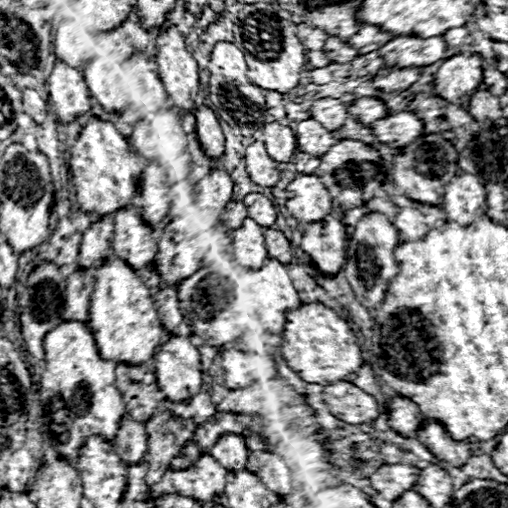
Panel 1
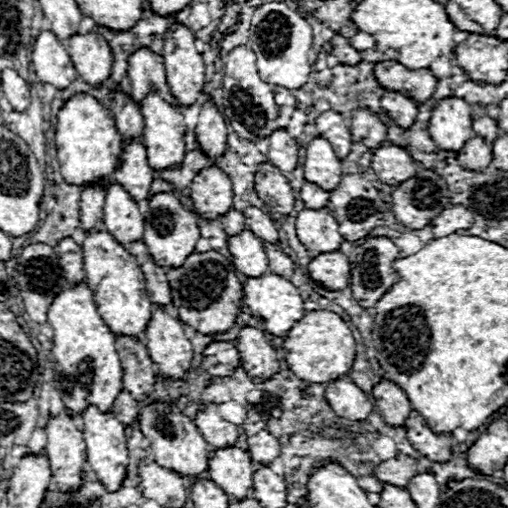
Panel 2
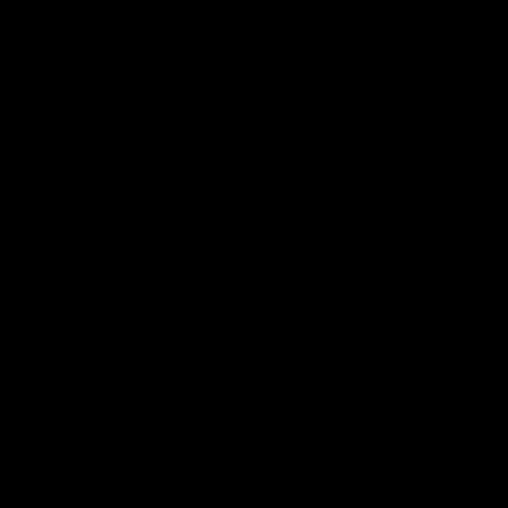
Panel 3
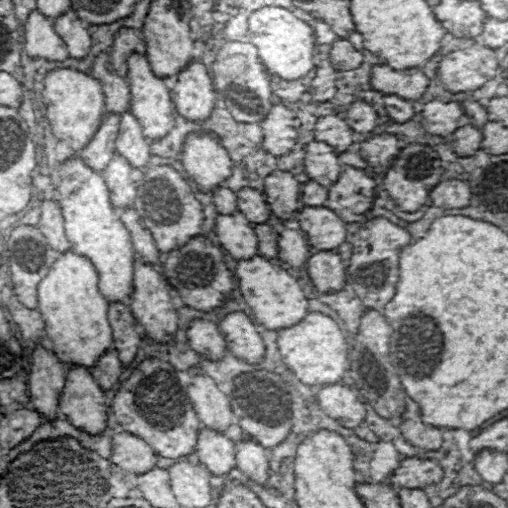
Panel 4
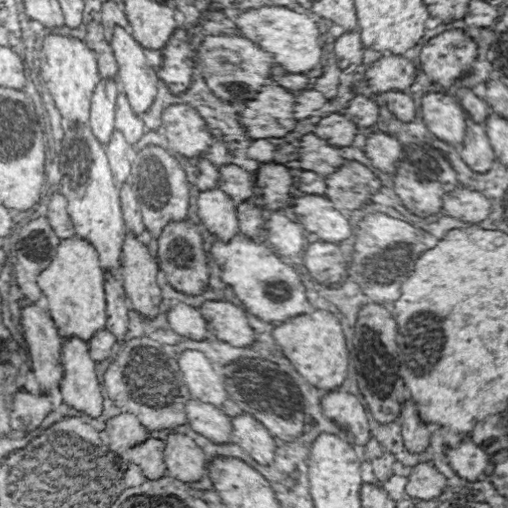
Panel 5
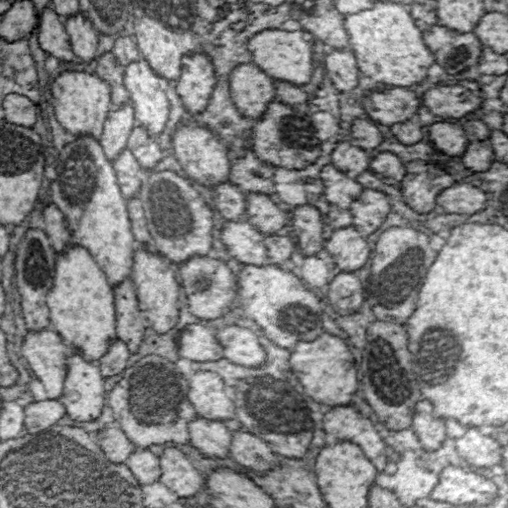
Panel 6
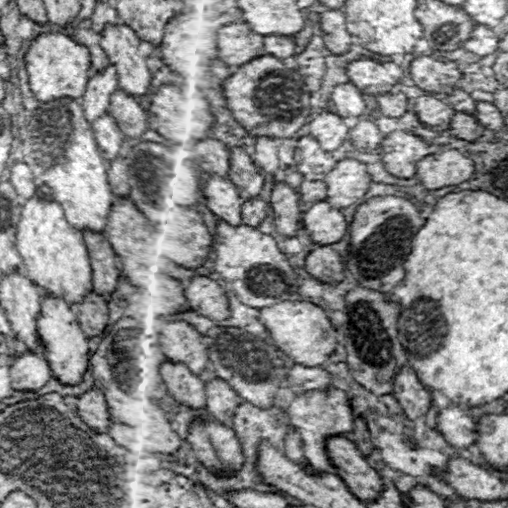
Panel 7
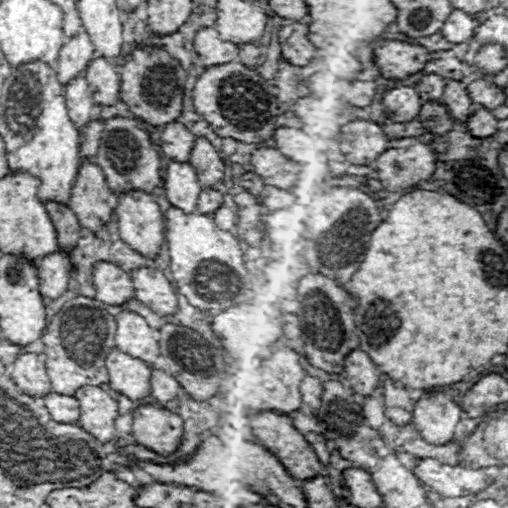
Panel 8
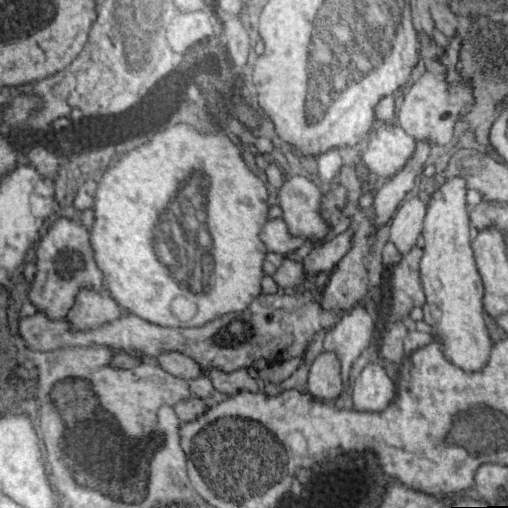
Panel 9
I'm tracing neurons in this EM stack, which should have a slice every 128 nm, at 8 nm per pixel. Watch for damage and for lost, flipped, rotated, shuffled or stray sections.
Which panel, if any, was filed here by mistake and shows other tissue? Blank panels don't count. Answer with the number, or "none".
9

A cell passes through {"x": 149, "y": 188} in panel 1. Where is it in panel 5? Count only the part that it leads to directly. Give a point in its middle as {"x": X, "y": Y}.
{"x": 132, "y": 129}

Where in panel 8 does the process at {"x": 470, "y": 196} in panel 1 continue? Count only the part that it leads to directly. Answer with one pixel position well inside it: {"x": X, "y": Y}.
{"x": 412, "y": 162}

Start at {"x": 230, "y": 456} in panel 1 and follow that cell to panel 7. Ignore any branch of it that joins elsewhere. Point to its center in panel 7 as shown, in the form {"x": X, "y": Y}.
{"x": 182, "y": 343}

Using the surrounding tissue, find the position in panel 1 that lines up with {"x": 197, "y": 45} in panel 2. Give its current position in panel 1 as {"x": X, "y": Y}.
{"x": 182, "y": 29}

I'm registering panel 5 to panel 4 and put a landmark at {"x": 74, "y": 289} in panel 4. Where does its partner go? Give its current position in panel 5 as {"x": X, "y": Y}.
{"x": 78, "y": 284}

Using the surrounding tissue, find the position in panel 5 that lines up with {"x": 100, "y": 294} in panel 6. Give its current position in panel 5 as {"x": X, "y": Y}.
{"x": 89, "y": 258}

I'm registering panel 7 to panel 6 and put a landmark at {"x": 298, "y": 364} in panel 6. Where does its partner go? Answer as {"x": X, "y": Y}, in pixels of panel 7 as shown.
{"x": 275, "y": 324}

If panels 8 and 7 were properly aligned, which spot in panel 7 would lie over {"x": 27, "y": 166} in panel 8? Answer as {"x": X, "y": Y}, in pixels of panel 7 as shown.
{"x": 51, "y": 177}

